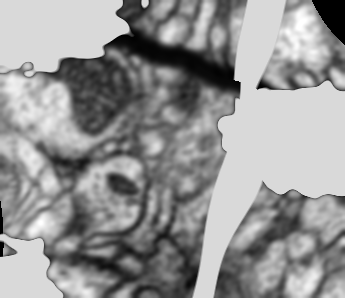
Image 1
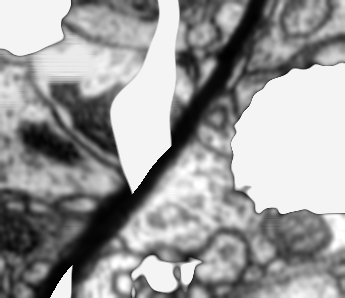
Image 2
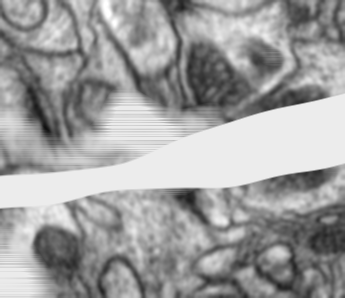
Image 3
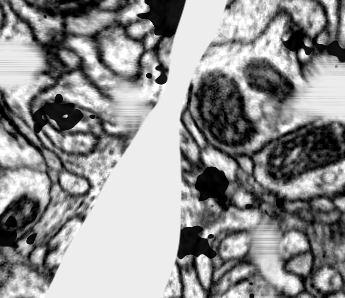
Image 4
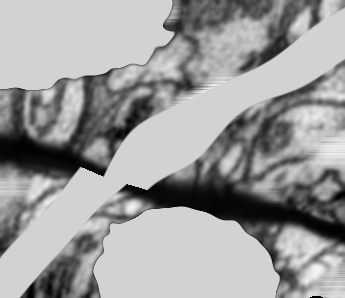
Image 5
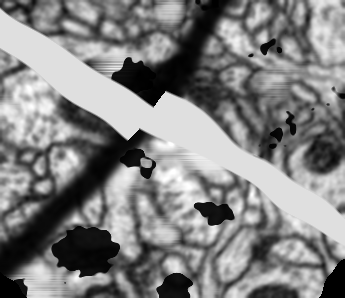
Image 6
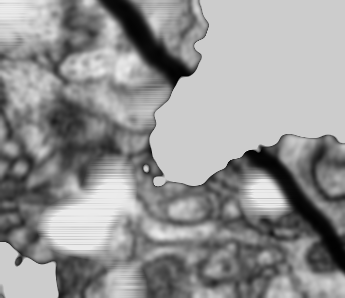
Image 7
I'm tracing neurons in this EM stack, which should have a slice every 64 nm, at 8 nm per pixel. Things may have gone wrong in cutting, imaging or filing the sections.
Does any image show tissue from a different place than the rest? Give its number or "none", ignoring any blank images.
5

